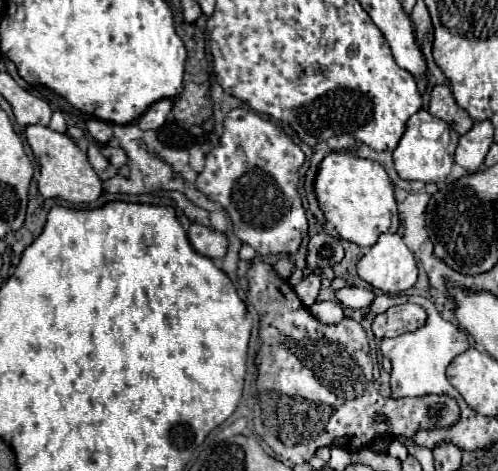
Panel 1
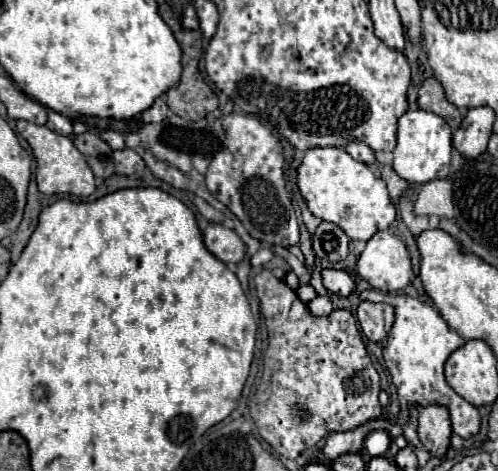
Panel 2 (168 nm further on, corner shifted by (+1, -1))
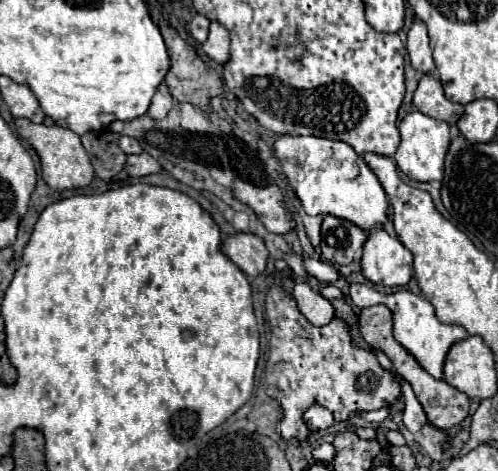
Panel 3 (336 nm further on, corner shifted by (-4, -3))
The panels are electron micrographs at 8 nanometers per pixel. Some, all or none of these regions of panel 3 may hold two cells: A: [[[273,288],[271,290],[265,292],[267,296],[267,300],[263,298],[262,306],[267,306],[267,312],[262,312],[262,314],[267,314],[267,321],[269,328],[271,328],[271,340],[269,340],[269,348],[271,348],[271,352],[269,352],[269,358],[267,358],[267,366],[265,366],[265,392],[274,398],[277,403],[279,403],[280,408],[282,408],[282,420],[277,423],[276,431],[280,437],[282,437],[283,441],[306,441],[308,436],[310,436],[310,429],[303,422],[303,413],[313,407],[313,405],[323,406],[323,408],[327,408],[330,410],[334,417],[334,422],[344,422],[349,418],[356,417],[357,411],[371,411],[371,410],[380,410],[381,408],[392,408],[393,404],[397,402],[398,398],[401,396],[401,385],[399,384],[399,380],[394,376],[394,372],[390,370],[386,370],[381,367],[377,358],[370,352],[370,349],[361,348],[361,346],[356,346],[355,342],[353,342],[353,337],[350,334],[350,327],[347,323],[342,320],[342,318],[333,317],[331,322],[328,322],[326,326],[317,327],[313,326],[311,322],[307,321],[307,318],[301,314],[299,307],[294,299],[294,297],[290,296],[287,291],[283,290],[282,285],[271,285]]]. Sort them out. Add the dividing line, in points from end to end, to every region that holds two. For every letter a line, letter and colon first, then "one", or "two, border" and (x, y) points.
A: one

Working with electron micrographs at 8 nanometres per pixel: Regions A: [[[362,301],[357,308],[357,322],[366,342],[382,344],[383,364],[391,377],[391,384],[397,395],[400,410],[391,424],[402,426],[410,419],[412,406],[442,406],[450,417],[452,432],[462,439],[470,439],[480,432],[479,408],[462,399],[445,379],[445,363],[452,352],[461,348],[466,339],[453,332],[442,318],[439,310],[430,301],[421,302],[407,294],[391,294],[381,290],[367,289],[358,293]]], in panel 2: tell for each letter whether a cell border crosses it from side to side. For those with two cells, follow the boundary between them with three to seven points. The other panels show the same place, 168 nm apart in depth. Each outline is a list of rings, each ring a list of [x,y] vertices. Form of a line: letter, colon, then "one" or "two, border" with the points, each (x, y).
A: two, border (362, 301), (385, 302), (394, 310), (394, 321), (382, 343)

